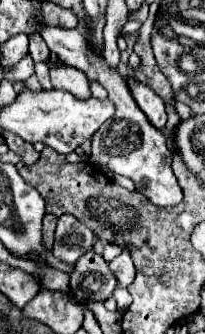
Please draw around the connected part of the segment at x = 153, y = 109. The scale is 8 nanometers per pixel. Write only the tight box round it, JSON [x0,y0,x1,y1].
[127,78,167,130]

